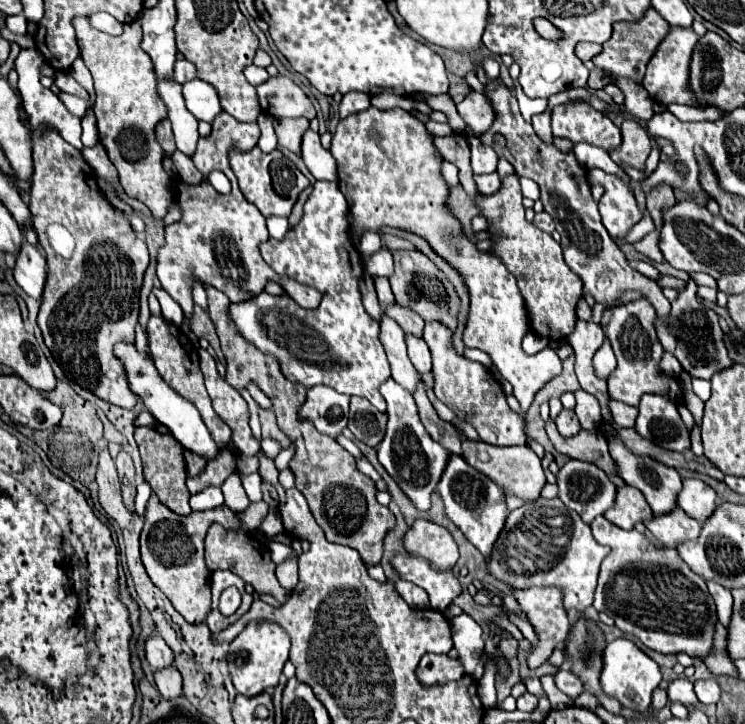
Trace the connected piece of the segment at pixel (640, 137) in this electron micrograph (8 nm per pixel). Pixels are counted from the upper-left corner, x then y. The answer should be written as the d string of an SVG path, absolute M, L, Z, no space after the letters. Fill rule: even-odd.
M625 119L621 125L621 147L613 149L609 155L617 165L629 165L635 169L643 169L647 155L651 153L651 141L647 131L635 121Z

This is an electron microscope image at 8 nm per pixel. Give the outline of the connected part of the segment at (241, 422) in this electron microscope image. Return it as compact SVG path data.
M198 349L200 369L203 371L207 393L213 401L215 413L231 427L231 441L235 443L241 455L255 455L259 451L259 443L251 433L249 427L249 411L245 399L233 389L221 375L219 375L216 362L205 349Z

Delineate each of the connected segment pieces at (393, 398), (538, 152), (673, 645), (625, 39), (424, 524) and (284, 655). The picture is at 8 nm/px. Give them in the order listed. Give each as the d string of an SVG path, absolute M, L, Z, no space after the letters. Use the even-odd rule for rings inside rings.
M387 379L379 391L387 403L387 417L389 417L385 439L377 449L379 463L395 479L395 483L401 487L403 493L433 493L445 471L445 461L449 461L451 453L443 445L433 441L431 435L425 431L413 395L409 391L405 391L393 379Z
M499 79L487 81L483 95L489 99L489 103L491 103L491 107L495 111L495 121L493 121L489 131L485 131L481 135L475 135L475 137L481 139L483 143L489 143L489 145L497 145L493 141L495 135L505 137L505 147L501 151L507 155L507 161L515 167L515 173L519 177L533 179L539 185L539 189L541 189L539 199L543 203L543 209L557 223L565 263L583 279L585 295L589 293L589 295L595 297L595 301L611 305L627 289L641 291L643 297L651 301L651 305L655 307L657 315L667 319L671 307L669 307L669 301L665 299L665 295L661 293L661 287L655 281L651 281L651 279L643 277L641 273L637 273L635 269L631 269L627 259L625 259L625 255L623 255L623 251L607 235L607 231L605 231L605 227L601 223L597 203L591 197L587 171L583 169L583 165L579 165L579 161L575 159L573 151L563 153L553 143L543 143L535 135L533 127L521 117L517 99L515 99L515 95L511 95L511 91L507 89L507 85L503 81L499 81Z
M597 517L591 523L591 531L597 543L611 547L611 553L603 559L601 563L601 573L599 573L599 585L595 589L595 599L593 607L601 613L607 613L615 619L615 625L627 633L637 637L645 647L659 651L659 653L687 653L693 659L703 659L713 645L713 625L717 623L717 613L715 613L715 603L713 597L709 595L709 589L705 581L681 561L675 549L669 547L655 547L651 545L645 535L639 531L631 529L619 529L617 525L609 523L605 517ZM641 543L647 545L647 551L641 549Z
M649 7L639 21L613 23L613 35L609 41L603 43L603 51L593 59L593 63L613 77L631 77L637 83L641 83L645 75L645 65L649 63L651 55L655 53L657 45L667 33L669 33L669 23L665 23L665 19L661 19L661 15L657 15L653 7Z
M417 519L413 527L409 527L403 537L403 545L407 551L431 559L433 567L439 571L453 569L459 559L459 551L451 533L427 519Z
M251 621L229 645L229 673L237 693L253 697L279 683L281 669L289 659L289 635L277 623Z

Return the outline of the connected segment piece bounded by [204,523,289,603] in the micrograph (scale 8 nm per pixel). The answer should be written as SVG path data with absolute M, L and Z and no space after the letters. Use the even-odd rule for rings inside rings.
M214 523L207 531L204 544L205 563L211 571L229 569L235 575L239 575L247 585L251 585L253 591L257 591L259 595L269 593L281 603L285 603L289 599L289 591L283 589L275 577L275 563L271 561L269 547L265 543L261 543L257 537L243 533L243 531L229 531L220 524Z

